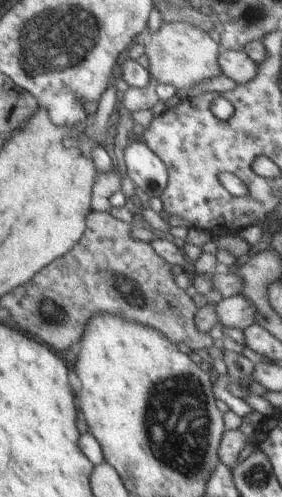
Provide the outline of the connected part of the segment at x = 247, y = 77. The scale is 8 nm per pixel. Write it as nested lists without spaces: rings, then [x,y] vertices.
[[[221,48],[218,63],[222,74],[228,76],[237,85],[249,82],[256,76],[257,65],[244,50],[234,51]]]

